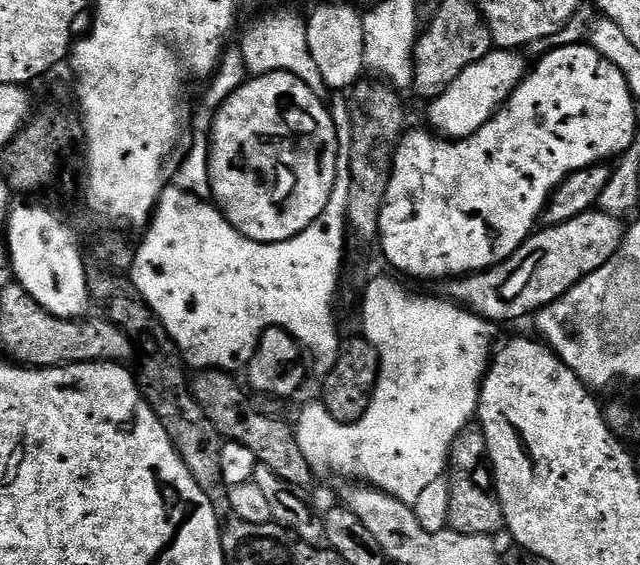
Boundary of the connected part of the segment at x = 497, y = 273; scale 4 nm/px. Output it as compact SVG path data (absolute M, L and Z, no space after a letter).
M595 208L585 210L580 216L559 226L535 229L526 242L516 248L511 258L486 270L479 270L477 274L453 279L449 283L449 297L457 305L495 324L514 322L529 314L530 317L537 315L543 306L567 294L576 283L611 260L621 246L622 222L621 217Z

